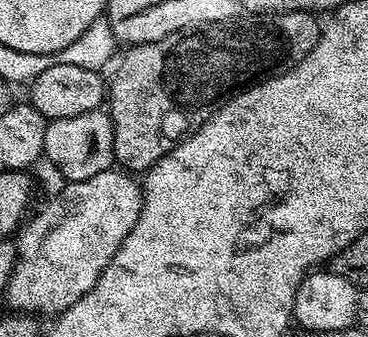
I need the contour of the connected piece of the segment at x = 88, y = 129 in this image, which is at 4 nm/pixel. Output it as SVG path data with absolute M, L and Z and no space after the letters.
M106 110L81 113L77 117L50 120L45 129L43 153L46 162L51 162L64 176L64 180L76 183L97 173L112 170L115 163L113 153L113 120Z

